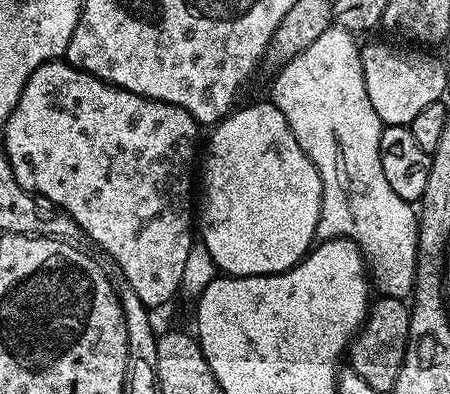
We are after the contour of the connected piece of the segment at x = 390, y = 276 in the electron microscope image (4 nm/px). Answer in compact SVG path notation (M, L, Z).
M332 25L304 49L292 61L288 61L281 71L273 76L274 95L272 102L288 121L300 149L316 165L322 182L322 208L318 222L319 240L351 239L366 260L372 272L372 283L383 296L402 299L414 290L414 270L418 260L418 216L415 208L397 195L384 178L380 166L380 133L383 129L382 118L372 109L368 101L368 89L364 89L364 69L362 52L355 32Z

